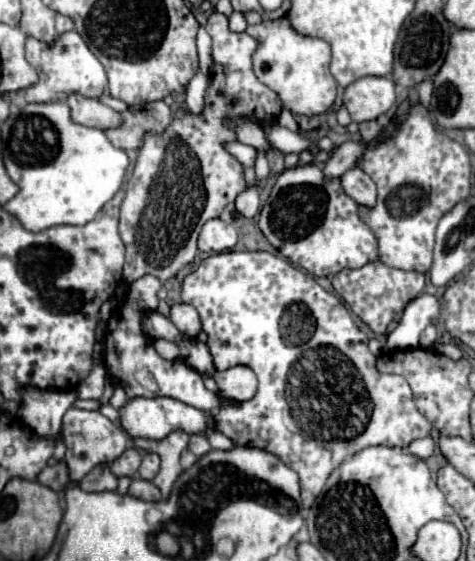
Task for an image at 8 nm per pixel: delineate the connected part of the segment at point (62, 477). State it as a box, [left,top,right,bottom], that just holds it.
[37,461,71,493]

